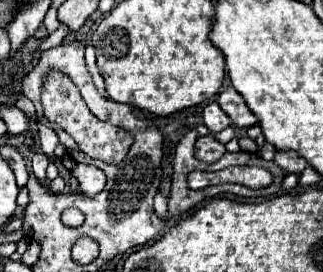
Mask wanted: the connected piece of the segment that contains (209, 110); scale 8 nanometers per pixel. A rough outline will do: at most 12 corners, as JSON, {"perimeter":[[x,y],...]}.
{"perimeter":[[217,103],[203,109],[203,125],[219,133],[231,119]]}

